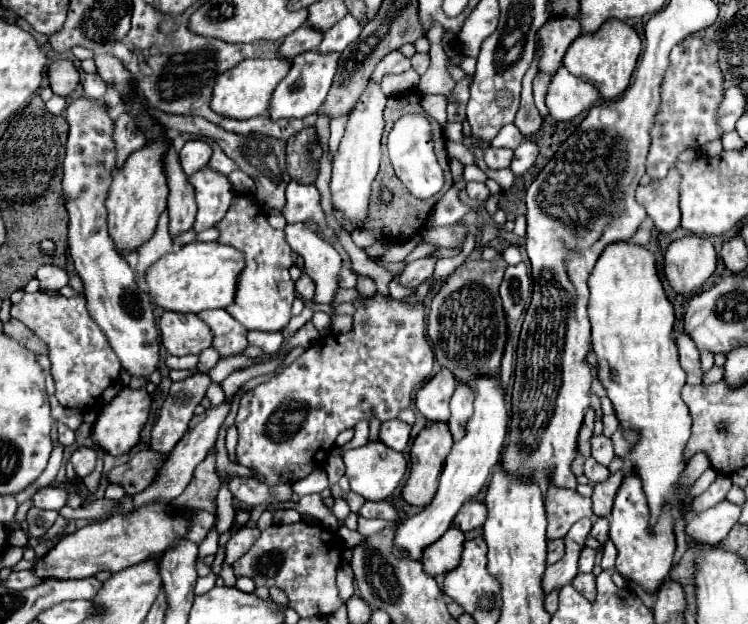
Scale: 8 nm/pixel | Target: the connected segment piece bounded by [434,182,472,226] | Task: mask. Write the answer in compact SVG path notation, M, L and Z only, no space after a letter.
M460 182L458 186L452 186L438 202L438 208L434 212L434 226L446 226L446 224L454 224L458 220L462 220L472 208L460 204L458 200L458 190L462 190L466 182Z

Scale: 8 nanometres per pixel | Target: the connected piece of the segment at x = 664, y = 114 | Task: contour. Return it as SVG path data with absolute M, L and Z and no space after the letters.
M692 36L686 38L680 46L674 46L668 74L662 86L662 106L652 128L652 146L646 158L646 174L650 178L664 178L684 148L700 148L710 140L722 138L714 114L722 98L722 86L724 80L718 68L718 50L714 42Z

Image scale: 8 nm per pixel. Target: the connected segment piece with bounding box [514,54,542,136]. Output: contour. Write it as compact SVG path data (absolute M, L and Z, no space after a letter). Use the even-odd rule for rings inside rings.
M534 54L534 60L530 62L528 74L524 74L524 78L522 78L522 100L520 100L520 110L518 110L518 114L514 118L516 128L524 136L530 136L530 134L538 132L540 126L542 126L540 112L536 110L536 106L532 102L532 80L536 76L536 68L538 68L538 56Z

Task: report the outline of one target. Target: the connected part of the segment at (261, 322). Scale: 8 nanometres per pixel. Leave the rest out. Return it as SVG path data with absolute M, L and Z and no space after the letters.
M238 194L232 210L228 210L226 218L222 218L216 228L220 228L222 244L230 244L246 254L244 274L240 274L236 302L226 308L226 312L236 318L246 330L260 330L260 332L282 332L290 318L292 318L292 302L296 300L294 280L290 278L292 248L286 242L284 230L274 230L266 222L264 210L252 196Z

